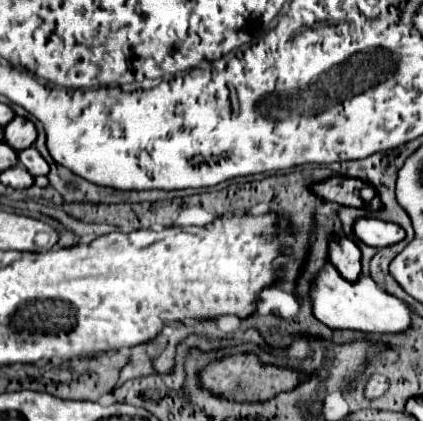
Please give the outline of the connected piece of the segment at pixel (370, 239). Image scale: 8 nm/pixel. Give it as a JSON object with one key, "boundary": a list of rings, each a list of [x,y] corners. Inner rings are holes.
{"boundary":[[[358,219],[354,225],[354,233],[360,241],[372,247],[388,247],[406,237],[400,225],[386,223],[380,219]]]}

